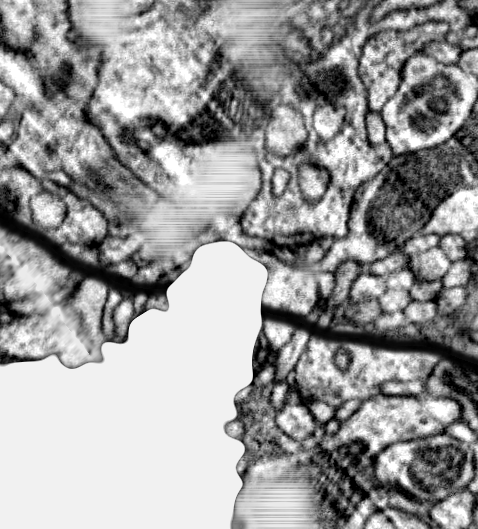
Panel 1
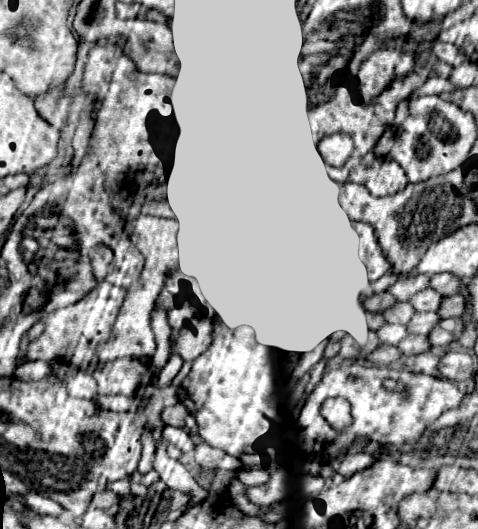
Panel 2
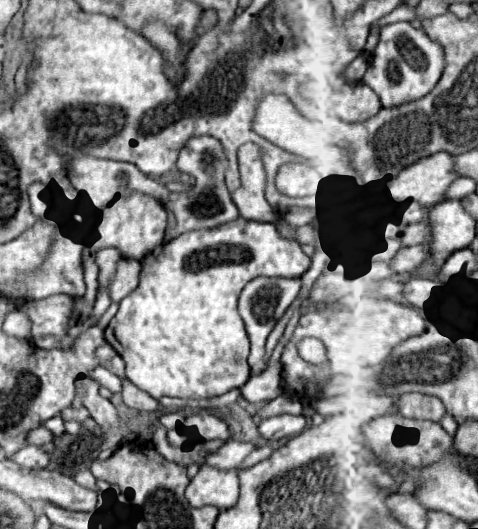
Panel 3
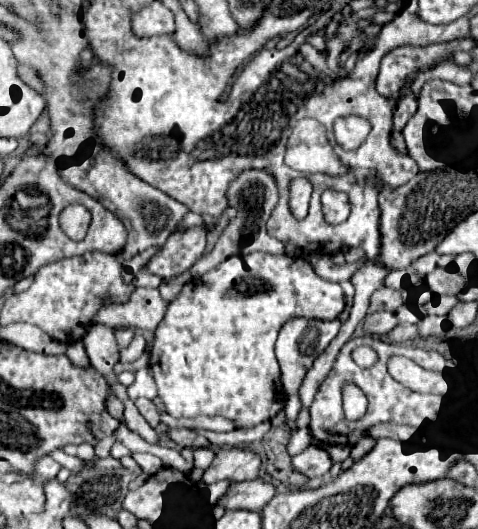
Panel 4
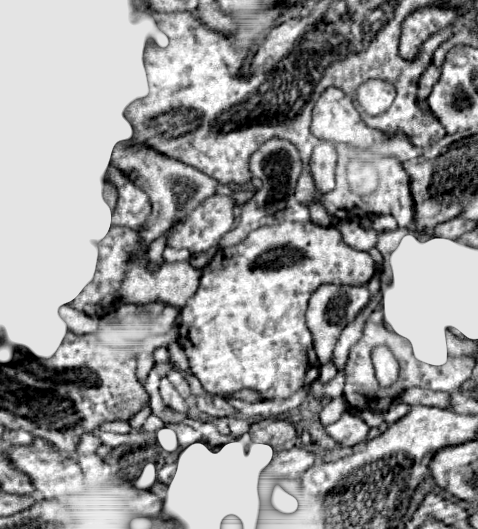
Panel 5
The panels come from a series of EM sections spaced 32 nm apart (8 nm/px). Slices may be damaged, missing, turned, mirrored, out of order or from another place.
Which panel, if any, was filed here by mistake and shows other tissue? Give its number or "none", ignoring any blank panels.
none

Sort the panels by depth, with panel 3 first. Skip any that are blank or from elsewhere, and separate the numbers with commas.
3, 2, 5, 4, 1

